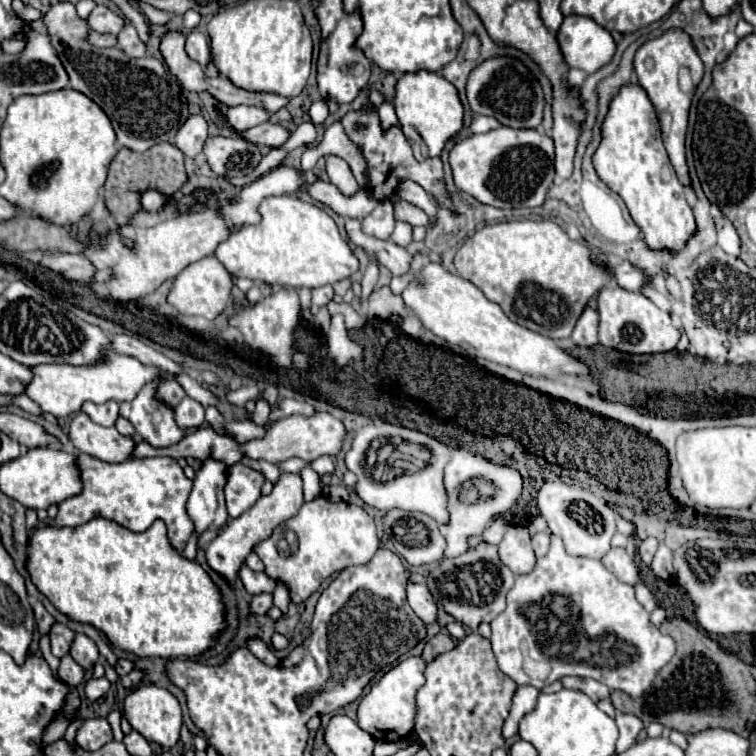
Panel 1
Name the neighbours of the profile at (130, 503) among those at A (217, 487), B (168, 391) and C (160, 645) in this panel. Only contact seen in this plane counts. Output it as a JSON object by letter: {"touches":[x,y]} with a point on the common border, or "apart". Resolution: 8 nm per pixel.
{"A":{"touches":[186,506]},"B":"apart","C":{"touches":[125,527]}}

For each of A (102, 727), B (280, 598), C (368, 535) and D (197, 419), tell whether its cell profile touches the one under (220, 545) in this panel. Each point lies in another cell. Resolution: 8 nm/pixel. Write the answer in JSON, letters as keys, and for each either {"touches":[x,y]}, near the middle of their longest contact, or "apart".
{"A":"apart","B":"apart","C":{"touches":[276,527]},"D":"apart"}

